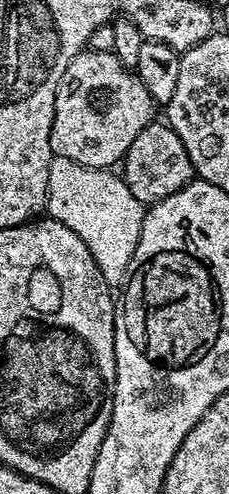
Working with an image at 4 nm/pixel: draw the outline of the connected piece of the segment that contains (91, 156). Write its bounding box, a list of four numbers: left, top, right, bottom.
[51,48,155,169]

